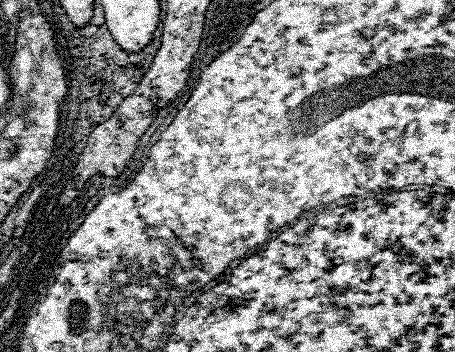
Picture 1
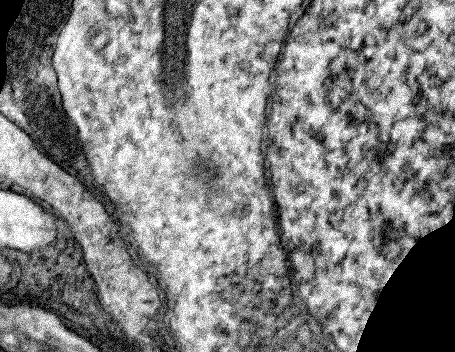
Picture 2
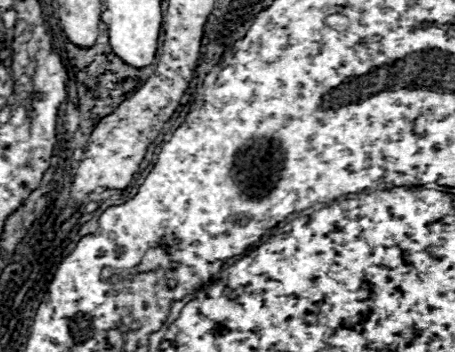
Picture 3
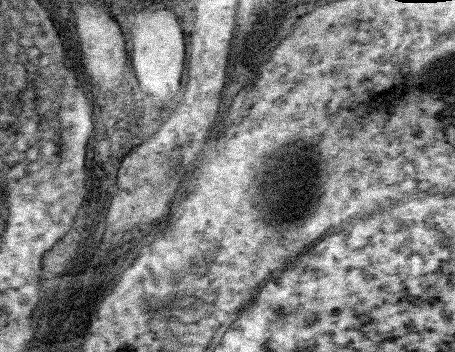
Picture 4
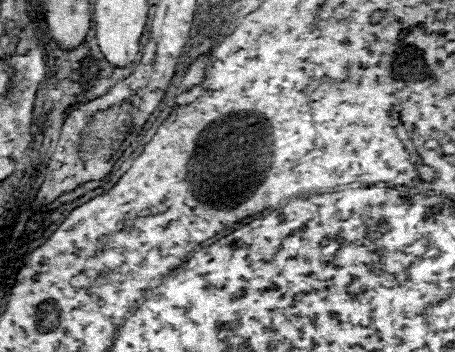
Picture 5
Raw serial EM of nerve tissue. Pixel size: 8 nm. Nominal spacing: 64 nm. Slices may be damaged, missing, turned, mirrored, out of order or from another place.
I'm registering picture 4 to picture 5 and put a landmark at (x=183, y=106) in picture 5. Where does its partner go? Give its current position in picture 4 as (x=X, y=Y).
(x=233, y=139)

